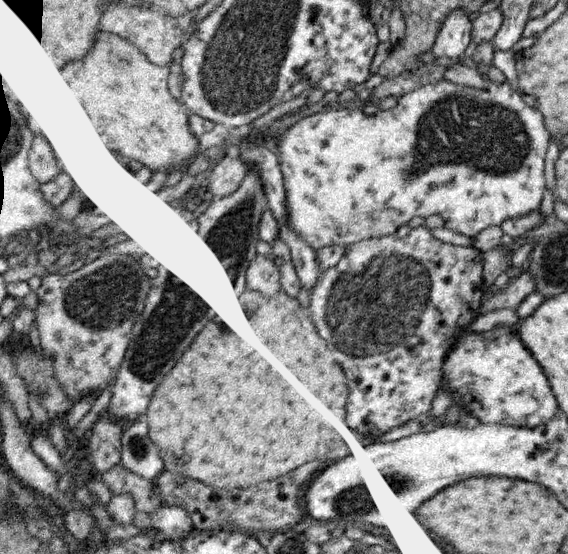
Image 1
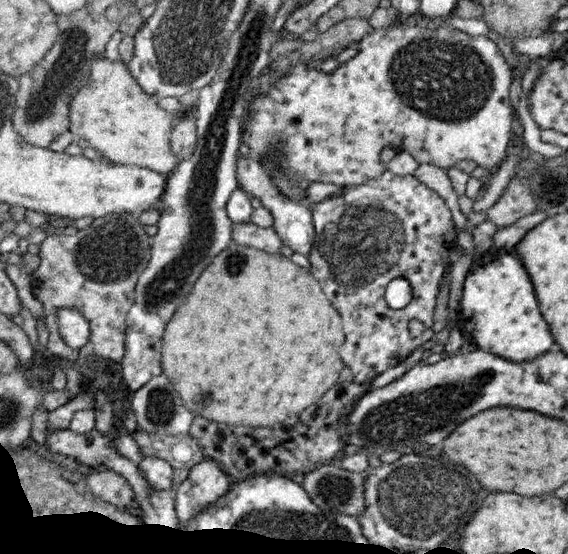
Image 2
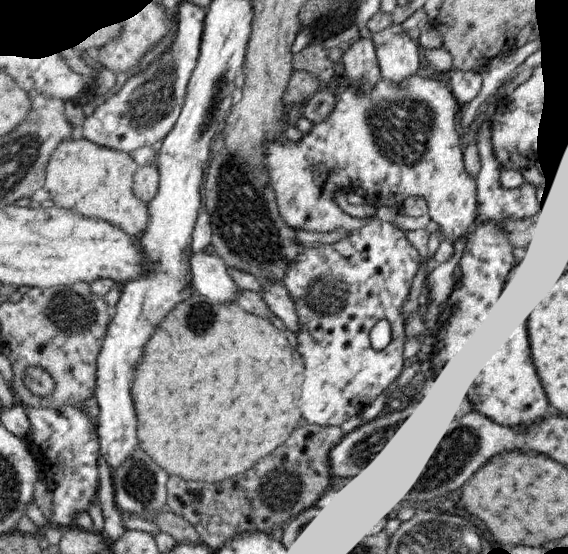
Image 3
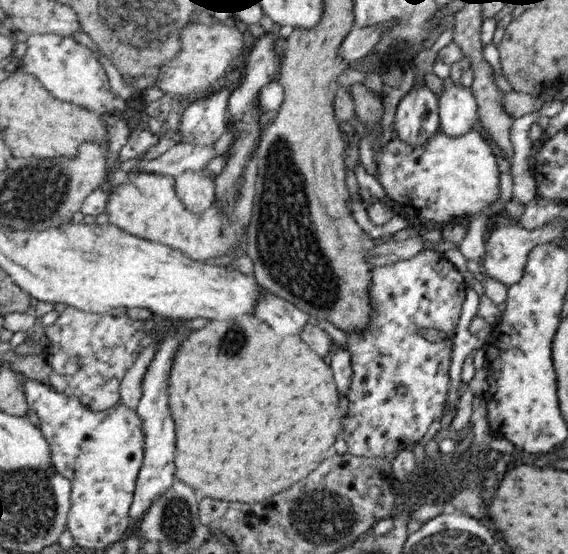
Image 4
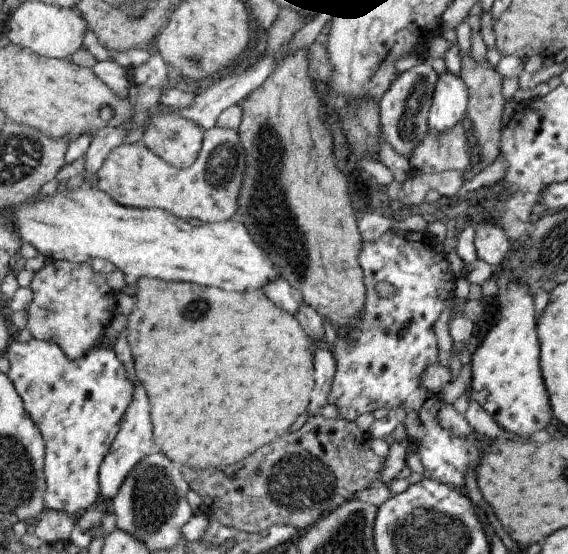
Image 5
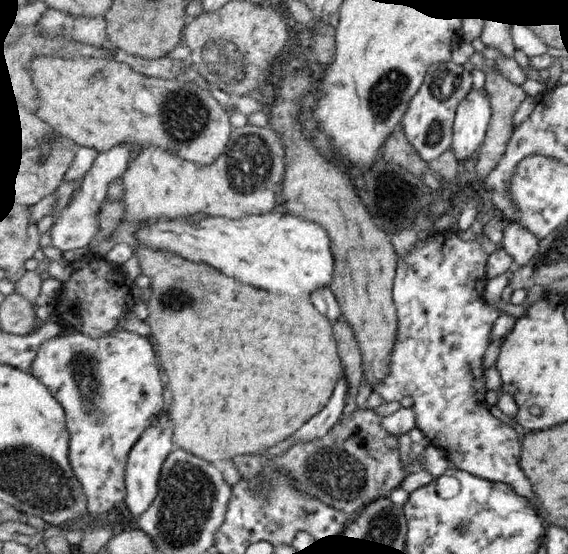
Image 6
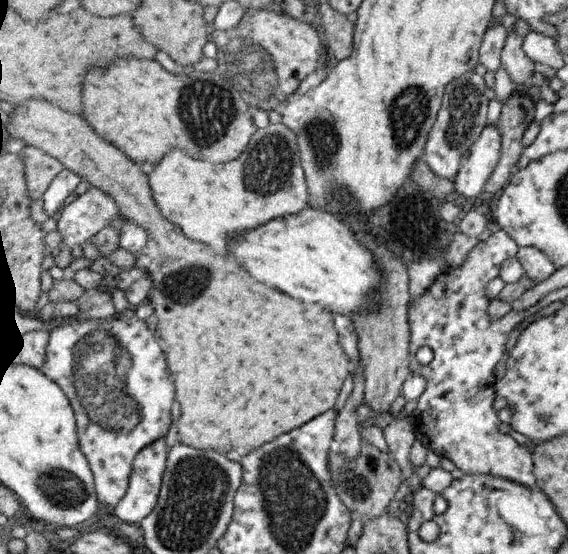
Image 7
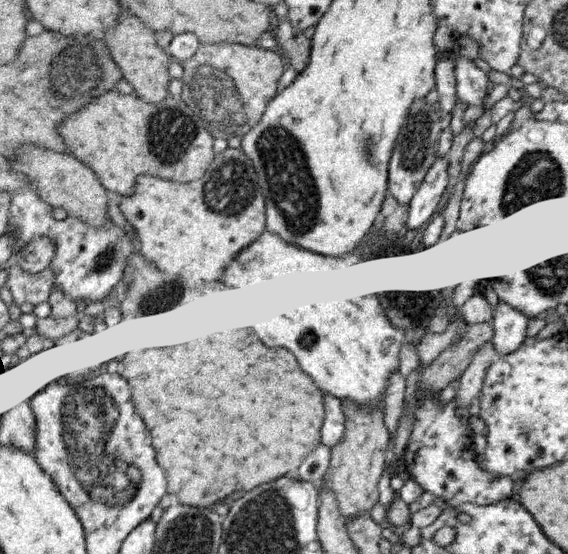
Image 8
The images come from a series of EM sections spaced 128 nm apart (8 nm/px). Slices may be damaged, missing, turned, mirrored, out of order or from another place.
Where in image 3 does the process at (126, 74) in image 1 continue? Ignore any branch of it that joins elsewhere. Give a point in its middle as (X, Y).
(98, 182)

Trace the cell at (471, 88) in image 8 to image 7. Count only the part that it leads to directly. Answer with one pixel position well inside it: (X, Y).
(520, 66)

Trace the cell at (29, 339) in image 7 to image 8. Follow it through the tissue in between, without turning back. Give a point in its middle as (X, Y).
(17, 426)

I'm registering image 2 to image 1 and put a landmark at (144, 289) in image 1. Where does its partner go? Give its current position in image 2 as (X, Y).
(146, 237)

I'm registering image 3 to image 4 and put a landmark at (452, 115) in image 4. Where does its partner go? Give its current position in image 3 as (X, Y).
(400, 84)

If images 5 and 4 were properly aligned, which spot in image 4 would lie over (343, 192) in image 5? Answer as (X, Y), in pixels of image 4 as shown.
(360, 226)

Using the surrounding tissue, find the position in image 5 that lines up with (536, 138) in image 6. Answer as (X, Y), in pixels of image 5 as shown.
(510, 150)

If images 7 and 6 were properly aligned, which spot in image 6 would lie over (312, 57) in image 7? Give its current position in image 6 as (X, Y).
(288, 60)

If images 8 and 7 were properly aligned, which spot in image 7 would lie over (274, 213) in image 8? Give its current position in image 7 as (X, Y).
(310, 197)

